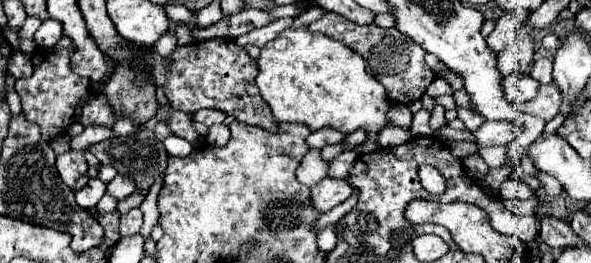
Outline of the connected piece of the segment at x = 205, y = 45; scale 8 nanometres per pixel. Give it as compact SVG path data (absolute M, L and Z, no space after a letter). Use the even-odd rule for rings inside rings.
M214 38L214 40L198 40L198 42L192 42L188 46L178 46L172 54L172 70L166 68L166 62L156 54L156 52L144 52L142 58L152 64L152 76L154 76L154 82L156 86L162 86L166 90L166 96L172 104L172 108L176 110L182 110L182 112L188 112L188 114L194 114L196 110L200 108L216 108L216 110L222 110L230 116L234 116L236 120L244 122L244 124L252 124L252 126L260 126L260 128L266 128L270 132L276 132L276 120L272 116L272 110L268 108L268 104L264 104L264 98L262 98L262 104L260 104L260 92L256 88L256 74L258 74L258 66L256 66L256 60L250 58L246 54L246 50L236 44L234 40L226 40L226 38Z

